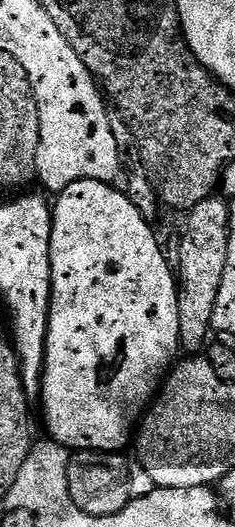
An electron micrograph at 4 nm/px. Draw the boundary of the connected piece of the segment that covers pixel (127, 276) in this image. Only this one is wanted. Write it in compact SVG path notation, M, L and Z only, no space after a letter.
M81 180L77 184L69 184L53 202L51 215L51 315L47 321L47 351L43 361L43 381L41 383L41 399L43 398L43 418L47 421L50 441L66 448L76 450L109 450L119 452L123 445L132 441L137 427L158 395L173 363L175 353L180 353L179 345L179 288L177 274L167 263L159 242L155 239L152 223L142 218L141 212L130 203L122 189L114 190L114 185L97 180Z

